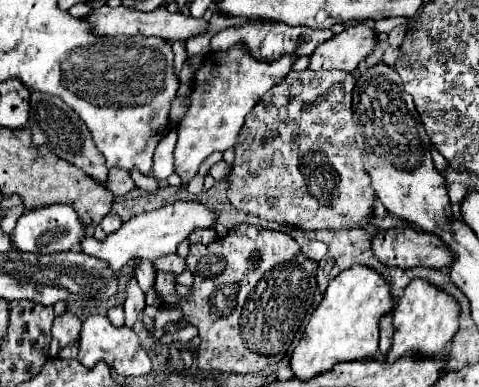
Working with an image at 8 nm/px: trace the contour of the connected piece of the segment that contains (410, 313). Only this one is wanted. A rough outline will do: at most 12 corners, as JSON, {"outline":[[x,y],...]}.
{"outline":[[411,280],[393,308],[385,356],[445,354],[459,304],[427,280]]}

